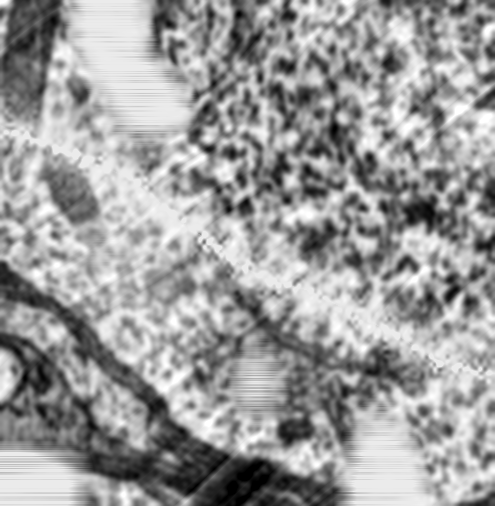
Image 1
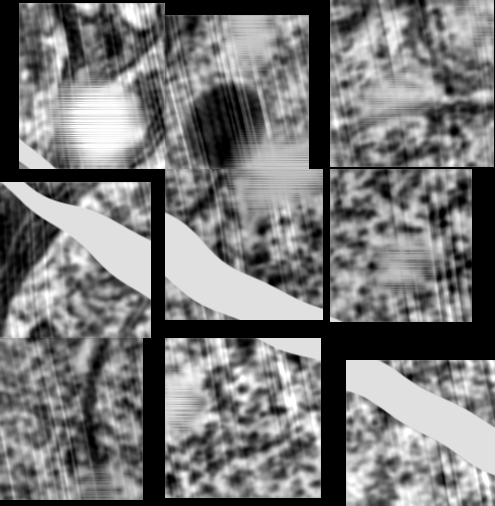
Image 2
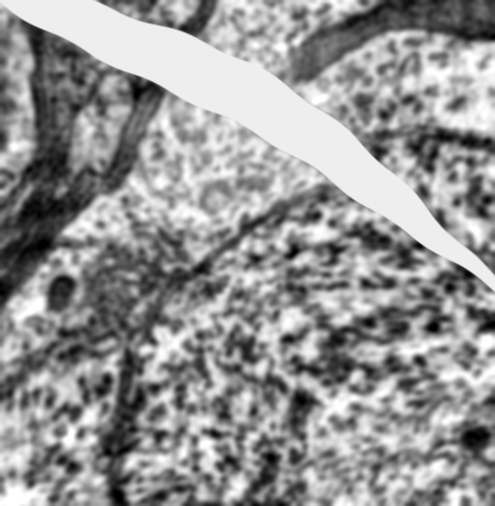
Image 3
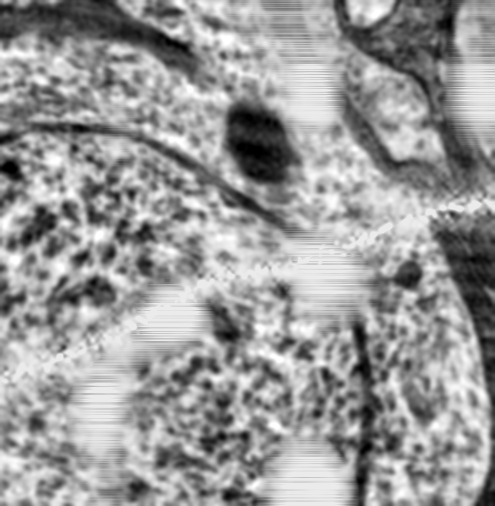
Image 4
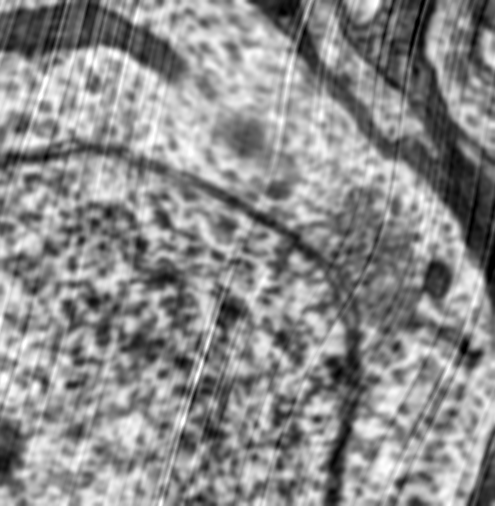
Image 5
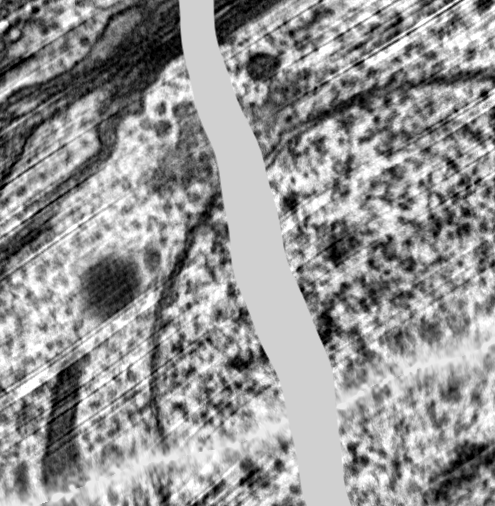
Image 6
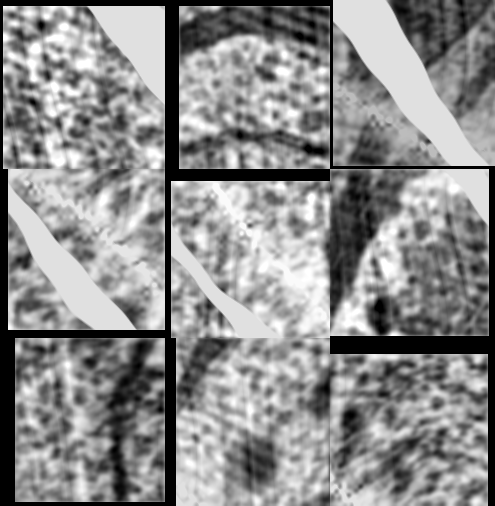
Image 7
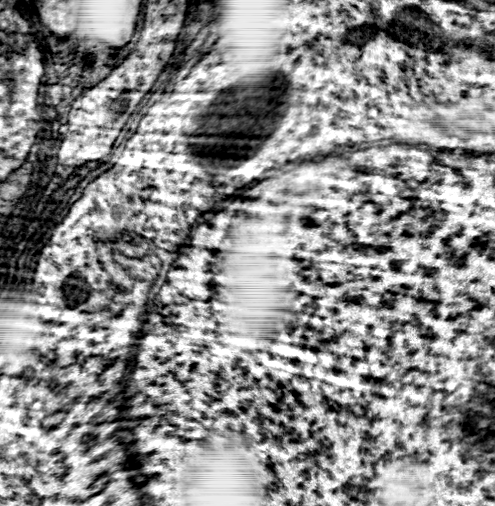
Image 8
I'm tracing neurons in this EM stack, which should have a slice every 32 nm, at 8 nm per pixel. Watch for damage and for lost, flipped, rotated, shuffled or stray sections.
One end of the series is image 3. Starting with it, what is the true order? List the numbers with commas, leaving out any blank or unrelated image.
3, 1, 5, 7, 6, 4, 8, 2

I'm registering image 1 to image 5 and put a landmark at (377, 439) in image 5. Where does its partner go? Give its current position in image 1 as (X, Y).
(443, 405)

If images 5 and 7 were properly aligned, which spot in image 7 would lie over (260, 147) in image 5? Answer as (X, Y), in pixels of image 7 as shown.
(245, 469)

